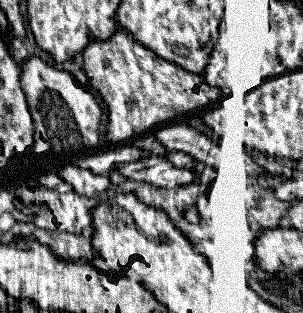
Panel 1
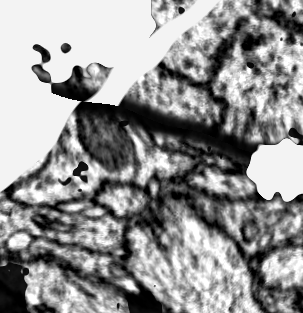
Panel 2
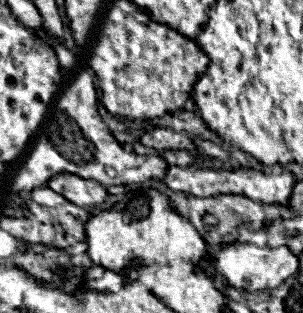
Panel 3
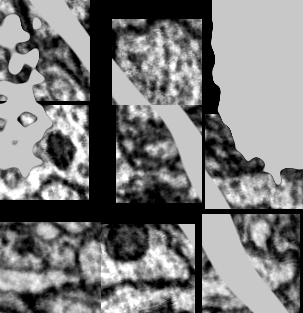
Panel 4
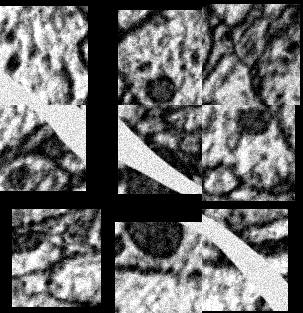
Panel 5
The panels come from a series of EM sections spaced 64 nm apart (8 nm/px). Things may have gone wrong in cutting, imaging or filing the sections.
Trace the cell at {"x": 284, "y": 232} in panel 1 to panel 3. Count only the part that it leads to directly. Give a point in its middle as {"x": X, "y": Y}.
{"x": 246, "y": 267}

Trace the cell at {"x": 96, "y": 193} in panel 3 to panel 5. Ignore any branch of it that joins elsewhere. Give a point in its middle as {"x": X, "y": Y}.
{"x": 216, "y": 182}

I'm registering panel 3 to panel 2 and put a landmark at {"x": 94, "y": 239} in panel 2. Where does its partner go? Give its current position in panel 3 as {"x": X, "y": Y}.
{"x": 62, "y": 232}

